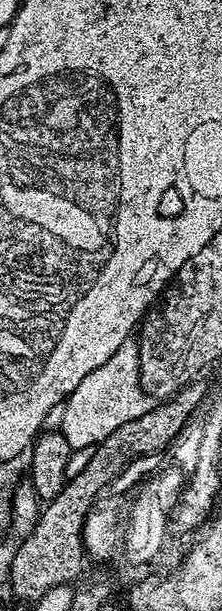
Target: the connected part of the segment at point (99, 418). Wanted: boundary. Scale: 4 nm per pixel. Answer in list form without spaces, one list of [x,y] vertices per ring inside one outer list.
[[[134,340],[121,343],[121,347],[109,359],[109,363],[101,363],[97,371],[93,371],[81,384],[67,396],[61,406],[63,425],[61,432],[70,443],[72,450],[97,446],[107,435],[116,431],[117,427],[129,419],[145,415],[153,406],[152,398],[142,389],[139,378],[139,346]]]

